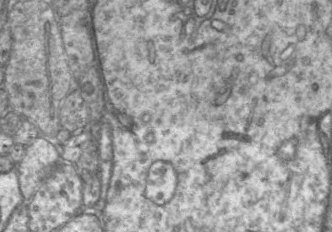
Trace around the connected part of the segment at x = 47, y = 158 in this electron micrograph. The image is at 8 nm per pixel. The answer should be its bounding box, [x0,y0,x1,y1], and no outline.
[16,135,60,202]

